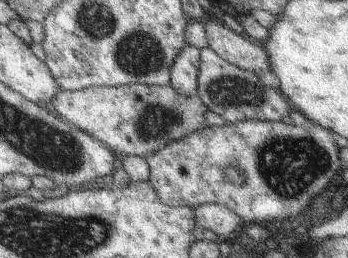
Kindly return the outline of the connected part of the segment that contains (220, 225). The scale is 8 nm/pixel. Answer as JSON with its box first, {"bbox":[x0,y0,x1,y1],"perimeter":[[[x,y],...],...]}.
{"bbox":[194,204,240,237],"perimeter":[[[201,204],[194,209],[197,227],[209,229],[217,237],[227,237],[240,224],[240,219],[225,206]]]}

